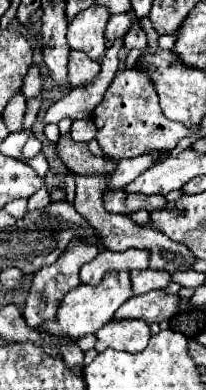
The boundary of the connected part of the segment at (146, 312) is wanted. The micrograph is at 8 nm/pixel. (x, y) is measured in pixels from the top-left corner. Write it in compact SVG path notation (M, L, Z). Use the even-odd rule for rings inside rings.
M149 291L143 295L133 295L129 301L123 303L121 309L117 309L115 319L143 319L150 325L152 335L160 331L158 323L163 319L171 319L177 313L179 295L171 295L165 291Z

